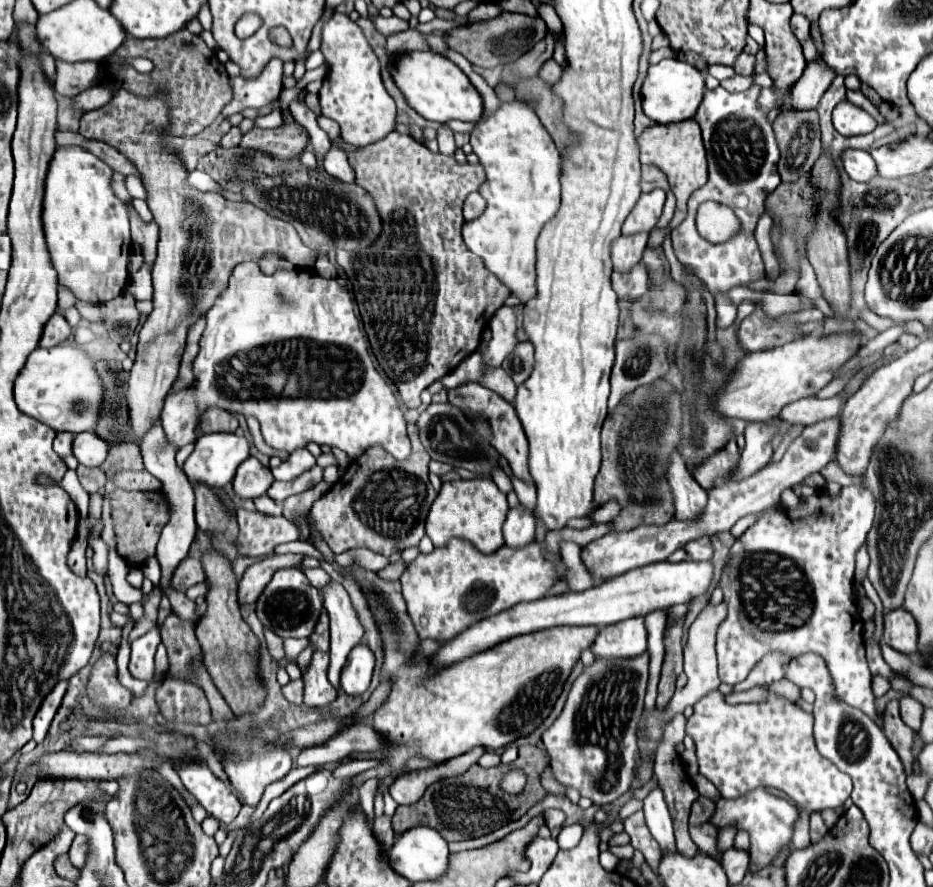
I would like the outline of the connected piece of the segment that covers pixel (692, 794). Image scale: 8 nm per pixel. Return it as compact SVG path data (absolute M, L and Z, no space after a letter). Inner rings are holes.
M676 715L668 725L666 725L666 731L664 731L664 739L662 743L658 745L656 749L656 761L654 761L654 775L658 779L658 785L664 793L664 801L668 805L668 811L672 813L672 821L674 821L674 835L676 835L676 847L678 847L678 853L684 855L684 857L696 857L698 853L698 847L694 845L694 841L690 839L690 833L688 833L688 815L690 815L690 807L692 803L698 799L698 791L696 787L692 785L682 761L678 759L678 753L674 749L676 743L680 743L684 739L684 725L686 725L686 717L684 715Z

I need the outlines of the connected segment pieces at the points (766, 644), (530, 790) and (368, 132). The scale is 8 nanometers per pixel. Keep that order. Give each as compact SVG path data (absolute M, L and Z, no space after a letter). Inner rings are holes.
M862 485L844 487L840 497L830 497L819 491L816 497L800 499L796 509L764 513L730 549L728 567L720 577L724 599L728 603L728 615L718 627L716 653L718 653L718 673L720 681L736 685L744 681L750 669L768 653L784 651L790 657L800 657L804 653L816 653L824 657L828 671L834 679L836 695L864 711L868 717L876 719L876 697L872 693L870 669L864 657L864 623L856 609L856 599L852 595L854 585L854 563L856 549L864 545L866 533L874 519L874 497Z
M522 745L522 755L512 765L498 765L492 769L482 769L480 765L472 765L462 775L440 779L426 789L426 793L418 803L400 805L396 809L392 819L394 833L400 835L416 825L428 825L436 829L446 841L464 841L464 839L488 835L490 831L496 831L506 823L520 819L536 801L544 797L546 791L540 785L540 773L544 771L546 763L548 763L548 757L538 747ZM512 769L526 771L526 787L518 795L510 795L500 787L502 777Z
M334 13L322 29L322 47L328 75L320 89L324 115L338 121L344 143L364 147L384 139L396 129L396 105L386 93L380 77L380 63L362 29L344 13Z

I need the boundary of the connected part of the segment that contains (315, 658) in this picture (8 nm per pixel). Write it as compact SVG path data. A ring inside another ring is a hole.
M314 651L308 669L302 673L302 679L306 685L304 703L308 707L324 707L338 697L336 689L332 689L332 685L328 683L326 669L328 669L328 653Z

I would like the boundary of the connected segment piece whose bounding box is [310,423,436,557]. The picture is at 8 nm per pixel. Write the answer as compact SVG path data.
M408 423L408 437L412 453L406 461L396 461L382 445L374 445L354 459L338 483L312 505L310 513L312 521L316 521L316 533L324 537L334 553L368 547L390 557L392 553L416 547L424 537L424 521L436 499L436 491L428 479L430 457L420 443L416 423Z

